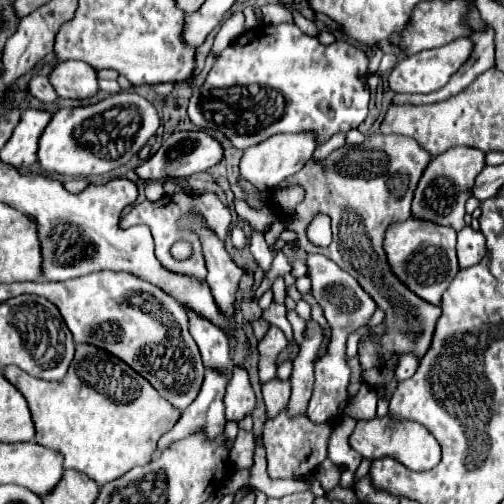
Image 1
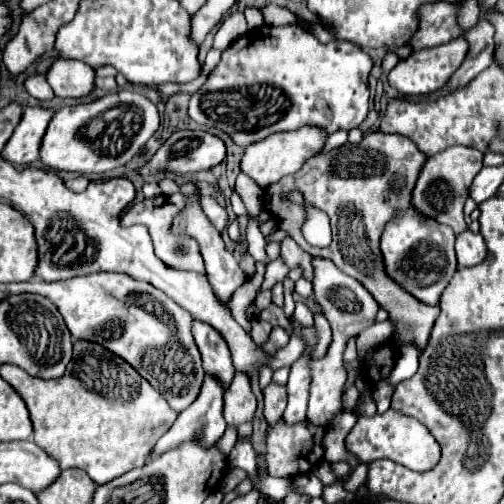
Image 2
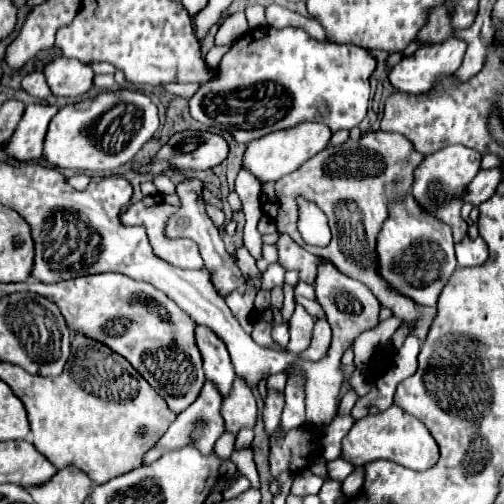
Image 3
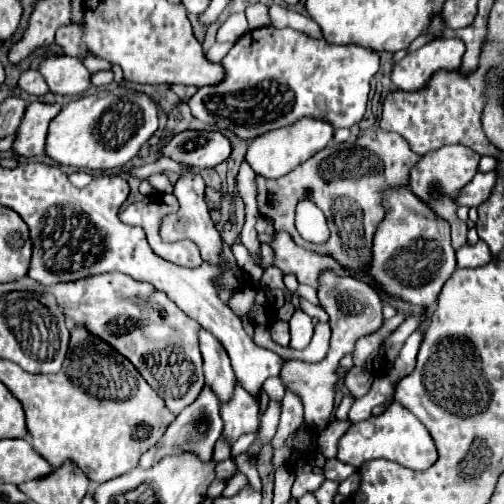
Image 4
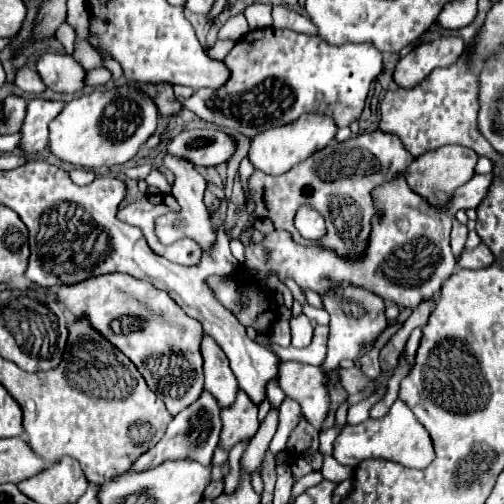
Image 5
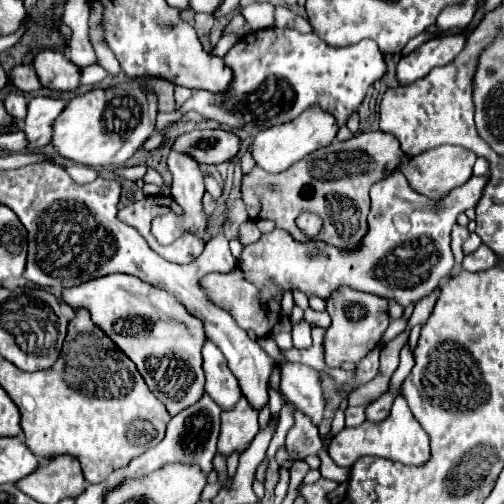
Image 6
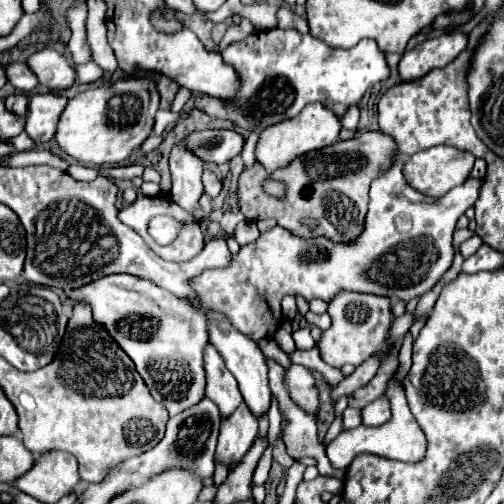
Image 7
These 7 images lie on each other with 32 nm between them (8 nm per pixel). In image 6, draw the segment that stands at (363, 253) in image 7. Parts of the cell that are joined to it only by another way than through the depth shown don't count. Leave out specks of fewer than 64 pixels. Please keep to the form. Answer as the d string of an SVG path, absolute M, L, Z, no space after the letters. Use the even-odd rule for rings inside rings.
M400 170L388 174L384 180L376 182L370 190L372 198L372 214L368 216L368 234L362 240L362 246L354 252L342 252L338 248L332 248L330 244L324 244L320 240L310 242L296 242L288 232L284 230L272 230L268 234L262 234L262 238L254 244L244 246L240 262L228 272L228 274L208 274L202 278L202 288L206 288L208 296L226 312L230 312L238 326L244 330L254 330L256 338L264 338L270 334L274 324L280 320L280 300L284 290L292 290L296 286L306 296L316 294L320 298L328 298L334 290L340 286L350 286L356 290L364 290L376 296L382 296L386 300L396 300L400 306L416 304L420 298L430 296L438 286L442 278L448 278L454 270L454 256L450 250L450 230L456 222L456 216L464 212L466 208L474 208L478 200L482 198L482 190L488 184L488 176L472 176L466 184L454 188L444 202L434 204L430 198L414 192L404 174Z

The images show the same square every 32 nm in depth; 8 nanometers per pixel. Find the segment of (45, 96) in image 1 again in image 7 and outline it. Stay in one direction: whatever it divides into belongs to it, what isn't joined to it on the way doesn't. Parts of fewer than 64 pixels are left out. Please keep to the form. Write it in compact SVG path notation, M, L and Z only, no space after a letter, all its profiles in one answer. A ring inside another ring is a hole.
M14 62L6 68L6 76L8 76L8 82L22 90L22 92L30 92L34 88L38 88L38 80L36 80L36 74L24 64L24 62Z

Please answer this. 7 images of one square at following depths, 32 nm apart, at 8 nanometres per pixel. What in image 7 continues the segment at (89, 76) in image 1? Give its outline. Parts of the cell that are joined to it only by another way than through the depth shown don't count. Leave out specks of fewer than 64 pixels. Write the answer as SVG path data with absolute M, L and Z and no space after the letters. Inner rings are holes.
M52 48L34 52L28 58L28 66L38 76L40 84L50 90L64 90L76 84L76 70L70 60Z

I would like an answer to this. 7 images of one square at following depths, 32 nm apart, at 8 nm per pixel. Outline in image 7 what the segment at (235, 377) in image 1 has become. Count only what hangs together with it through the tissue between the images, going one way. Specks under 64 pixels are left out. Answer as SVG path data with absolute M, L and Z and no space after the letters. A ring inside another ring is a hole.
M242 402L228 420L222 420L220 436L218 436L218 448L216 448L216 460L224 462L226 466L230 462L240 462L240 458L250 450L254 438L258 434L258 420L248 412L246 404Z

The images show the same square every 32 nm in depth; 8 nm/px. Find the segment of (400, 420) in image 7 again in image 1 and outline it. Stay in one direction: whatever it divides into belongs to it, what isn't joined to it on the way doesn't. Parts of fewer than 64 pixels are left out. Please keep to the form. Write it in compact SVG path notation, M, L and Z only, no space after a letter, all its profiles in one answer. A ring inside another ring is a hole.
M390 416L358 422L354 434L350 436L350 444L364 458L392 456L392 458L400 460L410 470L430 470L440 462L440 444L436 442L436 438L422 424L408 422L408 420L396 422Z

